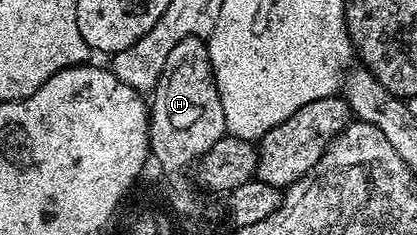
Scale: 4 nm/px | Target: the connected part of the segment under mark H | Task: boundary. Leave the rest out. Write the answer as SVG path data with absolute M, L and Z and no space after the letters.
M190 35L169 49L165 69L149 99L149 114L151 155L160 168L178 168L190 158L198 161L227 134L225 109L221 109L206 38Z

